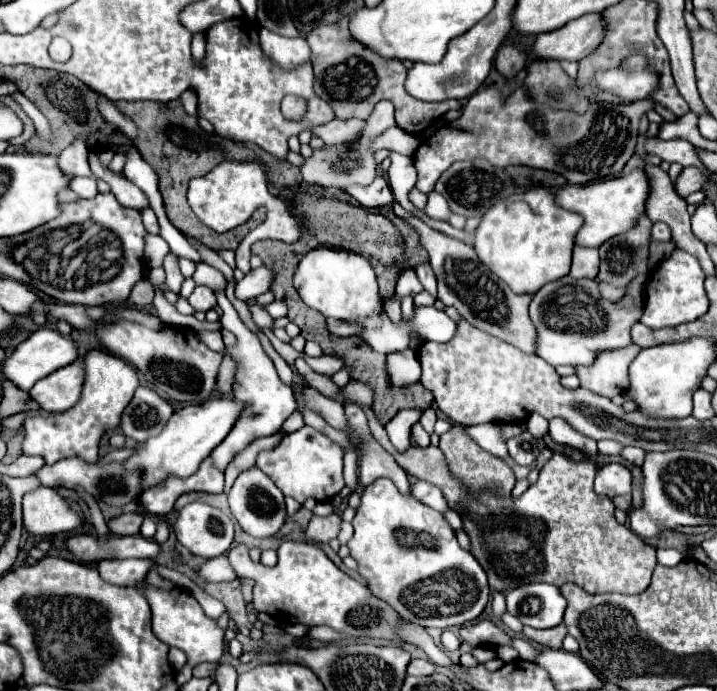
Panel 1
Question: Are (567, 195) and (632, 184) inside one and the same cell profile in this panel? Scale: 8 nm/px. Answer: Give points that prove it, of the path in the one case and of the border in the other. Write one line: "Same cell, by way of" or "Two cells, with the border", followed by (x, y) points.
Same cell, by way of (621, 188)

